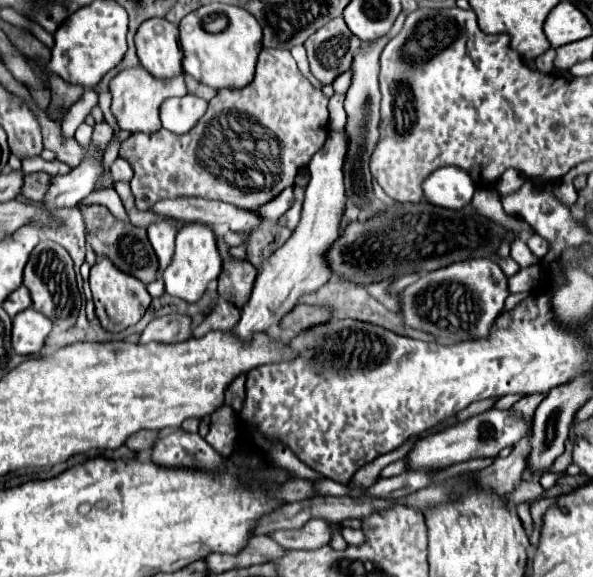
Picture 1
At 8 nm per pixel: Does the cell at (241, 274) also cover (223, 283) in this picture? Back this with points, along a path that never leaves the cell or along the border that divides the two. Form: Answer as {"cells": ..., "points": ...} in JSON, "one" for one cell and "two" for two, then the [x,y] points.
{"cells":"one","points":[[231,269]]}

